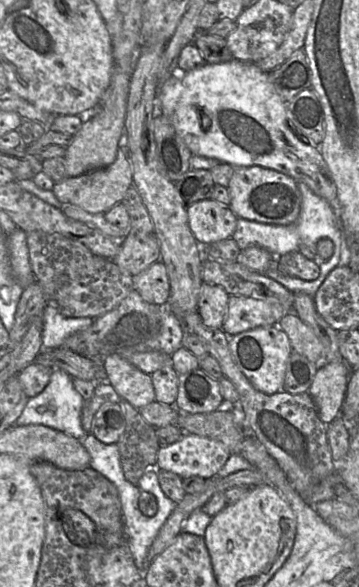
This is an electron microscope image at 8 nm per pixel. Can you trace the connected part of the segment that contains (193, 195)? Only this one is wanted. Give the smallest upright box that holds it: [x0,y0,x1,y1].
[175,169,215,206]

